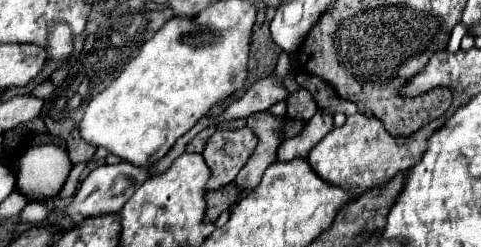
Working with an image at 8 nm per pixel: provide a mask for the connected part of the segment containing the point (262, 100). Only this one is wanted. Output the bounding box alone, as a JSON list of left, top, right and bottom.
[217,52,291,124]

